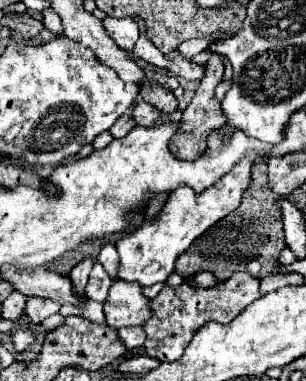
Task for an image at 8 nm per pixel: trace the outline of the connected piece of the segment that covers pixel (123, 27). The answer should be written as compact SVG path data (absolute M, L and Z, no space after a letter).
M107 16L103 20L109 36L117 42L119 48L131 52L131 48L135 48L135 42L139 40L139 28L131 18L123 18L123 20L115 20L111 16Z

